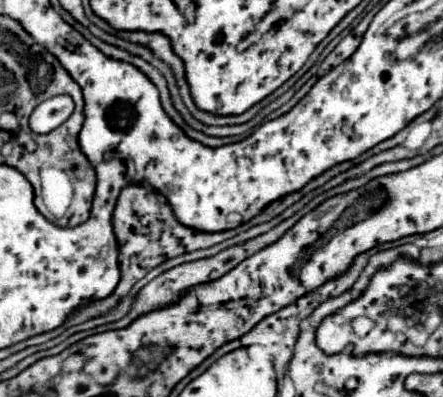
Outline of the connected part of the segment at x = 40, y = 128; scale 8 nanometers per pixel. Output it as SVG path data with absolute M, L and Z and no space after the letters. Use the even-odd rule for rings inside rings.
M55 95L35 107L35 111L29 117L29 127L33 133L45 135L63 125L75 109L75 103L69 95Z

